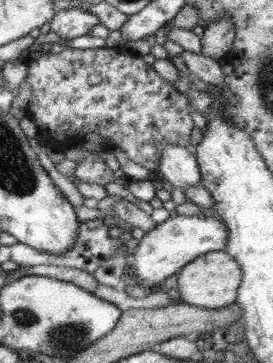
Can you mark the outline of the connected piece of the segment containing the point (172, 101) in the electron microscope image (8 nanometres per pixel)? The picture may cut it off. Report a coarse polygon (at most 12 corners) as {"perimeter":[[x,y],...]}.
{"perimeter":[[67,47],[27,61],[56,151],[89,131],[157,171],[191,99],[151,60]]}

